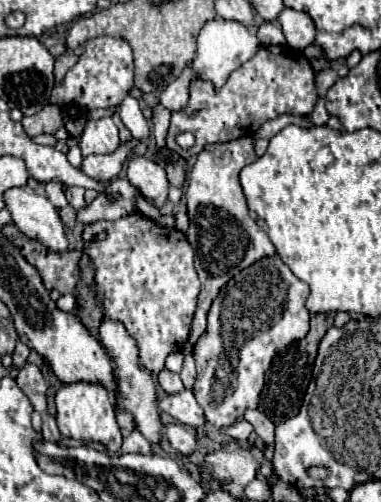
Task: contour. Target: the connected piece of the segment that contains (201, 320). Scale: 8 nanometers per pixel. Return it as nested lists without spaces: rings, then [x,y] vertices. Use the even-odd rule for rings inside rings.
[[[249,136],[207,144],[193,164],[189,172],[189,186],[187,186],[187,212],[189,212],[189,230],[187,240],[195,250],[195,270],[201,280],[199,304],[193,316],[191,334],[187,338],[187,346],[183,346],[183,354],[191,354],[193,344],[205,332],[207,326],[207,312],[211,302],[217,296],[217,290],[227,284],[229,278],[239,274],[243,268],[251,266],[253,262],[273,256],[275,246],[269,236],[251,220],[247,210],[247,200],[239,184],[239,172],[243,166],[255,162],[255,140]]]

